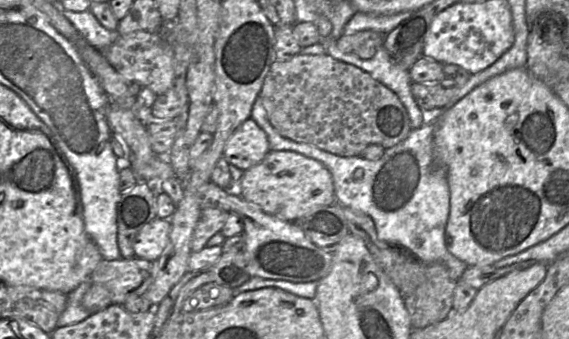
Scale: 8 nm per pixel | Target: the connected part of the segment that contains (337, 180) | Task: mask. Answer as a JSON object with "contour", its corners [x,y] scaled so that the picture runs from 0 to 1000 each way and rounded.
{"contour":[[[457,280],[445,307],[439,351],[445,351],[467,392],[475,445],[517,445],[564,478],[583,513],[589,599],[650,637],[670,711],[705,729],[743,776],[779,773],[789,796],[791,817],[801,829],[824,788],[817,773],[796,755],[784,732],[782,673],[791,625],[791,560],[782,493],[766,487],[763,478],[761,404],[764,372],[759,351],[752,351],[738,378],[724,381],[712,413],[677,440],[675,457],[666,472],[649,472],[634,460],[603,463],[564,442],[554,428],[518,419],[494,401],[473,360]]]}

